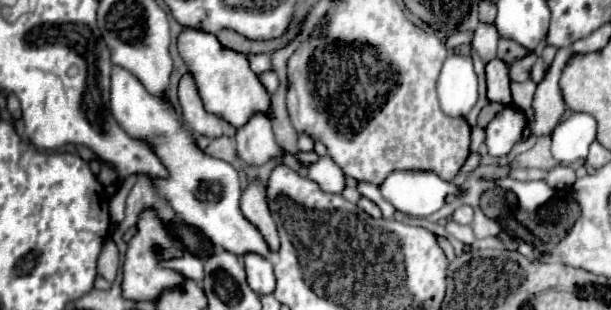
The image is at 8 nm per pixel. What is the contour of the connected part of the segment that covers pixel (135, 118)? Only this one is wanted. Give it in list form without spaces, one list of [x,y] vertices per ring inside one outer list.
[[[122,66],[112,68],[112,114],[124,126],[124,130],[132,138],[146,140],[152,144],[154,152],[160,156],[164,166],[170,172],[168,180],[154,180],[160,196],[164,196],[176,214],[190,226],[196,226],[204,232],[214,246],[224,248],[238,258],[246,254],[260,254],[264,258],[272,258],[270,246],[262,238],[260,230],[242,214],[240,210],[240,178],[238,172],[224,160],[206,156],[196,144],[192,134],[182,126],[180,118],[174,114],[168,100],[156,98],[146,92],[146,88]]]

